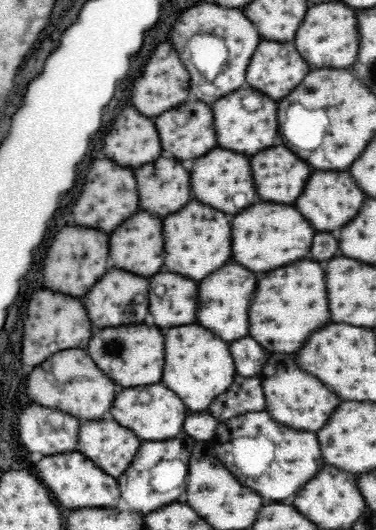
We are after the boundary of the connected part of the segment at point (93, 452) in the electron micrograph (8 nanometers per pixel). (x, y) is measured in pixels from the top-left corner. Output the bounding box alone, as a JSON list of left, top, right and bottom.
[78,420,140,476]

